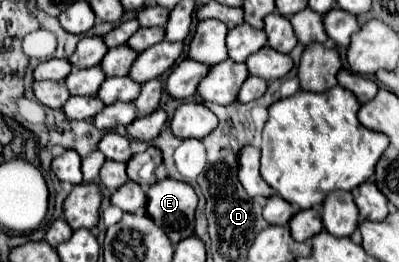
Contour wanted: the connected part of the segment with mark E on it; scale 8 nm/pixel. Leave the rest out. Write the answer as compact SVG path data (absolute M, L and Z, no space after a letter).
M162 179L148 191L148 215L168 233L172 243L194 235L196 207L198 195L188 183Z

